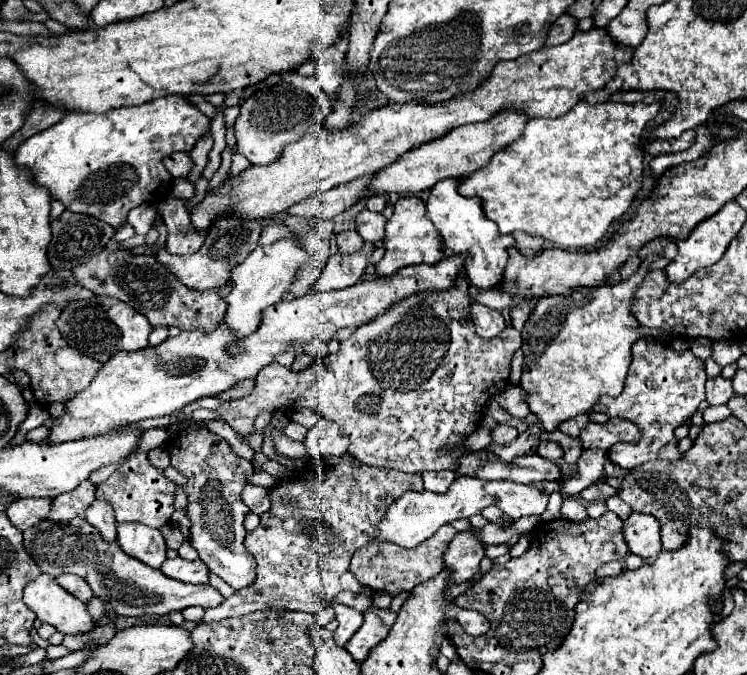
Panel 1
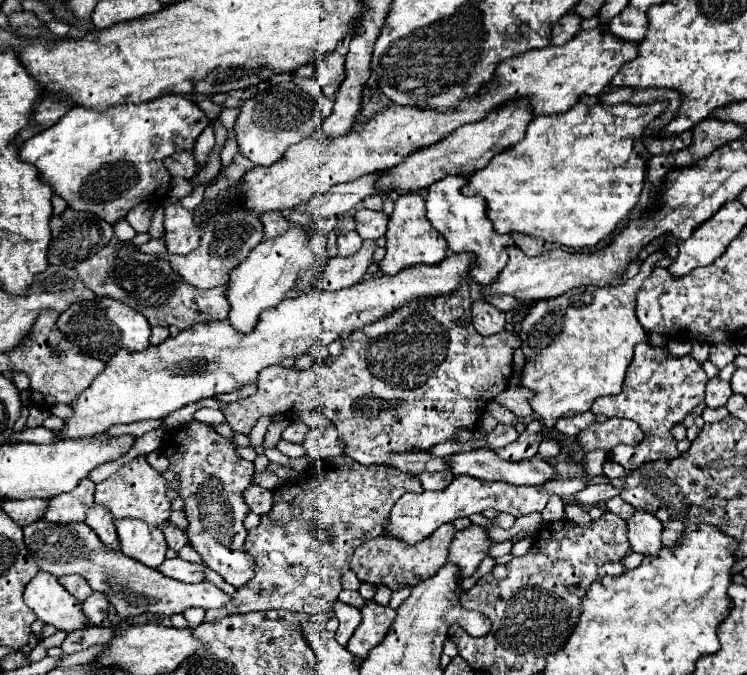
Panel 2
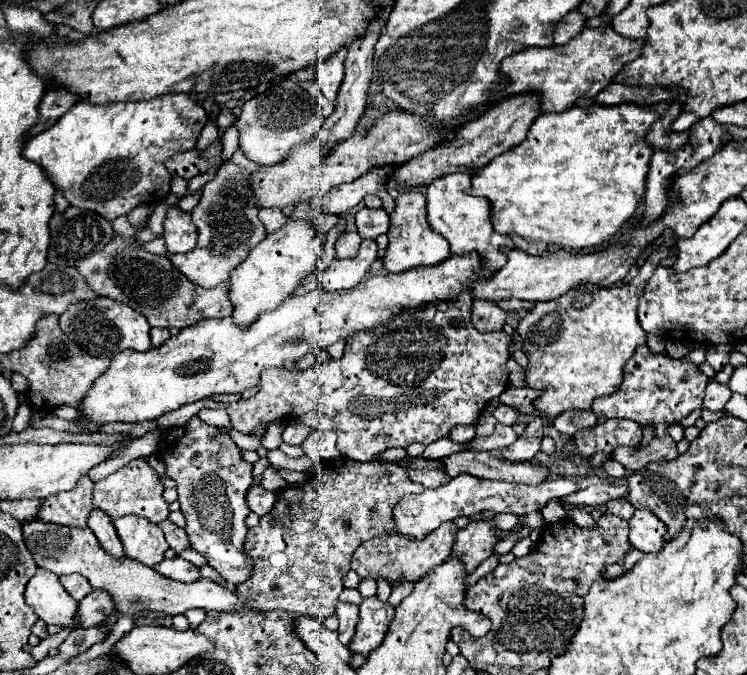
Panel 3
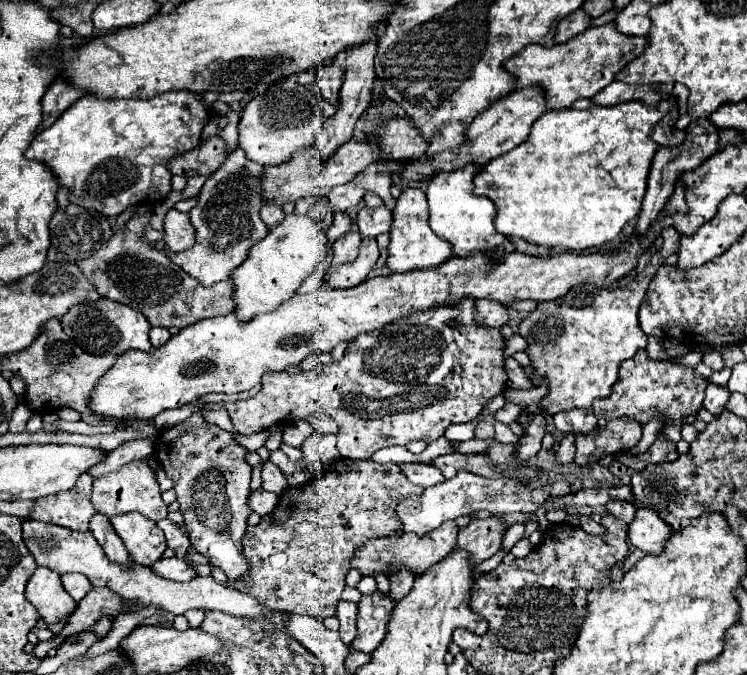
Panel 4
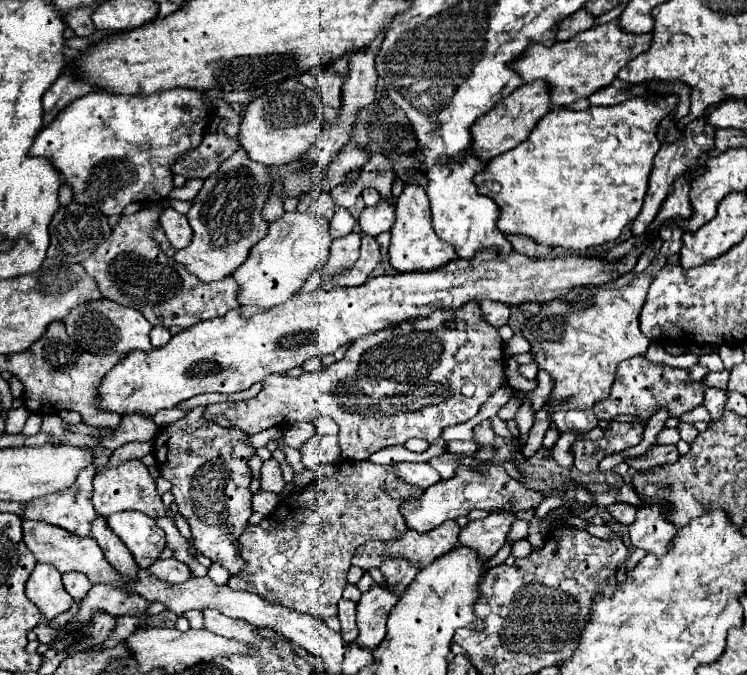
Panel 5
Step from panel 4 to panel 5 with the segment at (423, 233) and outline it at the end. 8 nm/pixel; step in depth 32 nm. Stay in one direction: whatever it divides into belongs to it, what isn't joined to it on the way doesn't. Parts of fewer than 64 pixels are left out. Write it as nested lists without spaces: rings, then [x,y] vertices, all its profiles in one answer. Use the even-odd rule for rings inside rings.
[[[410,184],[404,188],[404,192],[396,198],[396,222],[390,230],[390,266],[398,272],[412,272],[412,270],[428,270],[428,268],[440,268],[446,264],[446,260],[454,260],[456,252],[452,244],[440,240],[432,228],[430,222],[430,208],[428,198],[422,186]]]

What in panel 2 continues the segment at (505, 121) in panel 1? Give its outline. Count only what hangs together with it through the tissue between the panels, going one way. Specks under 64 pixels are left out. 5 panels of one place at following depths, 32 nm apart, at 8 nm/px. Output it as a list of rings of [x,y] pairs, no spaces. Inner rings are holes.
[[[526,100],[510,102],[510,104],[490,112],[488,118],[484,118],[480,122],[464,124],[464,126],[456,128],[452,134],[448,134],[444,140],[440,140],[428,148],[420,148],[420,152],[408,154],[408,158],[404,158],[400,164],[396,164],[380,174],[376,188],[378,188],[378,192],[396,190],[398,194],[406,194],[406,192],[418,192],[422,188],[428,188],[430,184],[434,184],[446,176],[468,176],[468,174],[484,168],[496,152],[502,152],[504,148],[510,148],[512,144],[516,144],[516,140],[522,140],[524,128],[528,126],[528,122],[532,118],[534,116],[532,116],[530,104]]]

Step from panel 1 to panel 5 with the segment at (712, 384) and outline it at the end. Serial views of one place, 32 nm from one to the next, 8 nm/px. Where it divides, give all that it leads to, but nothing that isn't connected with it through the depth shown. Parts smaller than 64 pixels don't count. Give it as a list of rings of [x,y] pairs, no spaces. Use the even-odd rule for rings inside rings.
[[[708,388],[706,396],[704,396],[704,406],[710,412],[712,420],[718,420],[724,412],[724,404],[726,404],[726,390],[718,390],[718,388]]]

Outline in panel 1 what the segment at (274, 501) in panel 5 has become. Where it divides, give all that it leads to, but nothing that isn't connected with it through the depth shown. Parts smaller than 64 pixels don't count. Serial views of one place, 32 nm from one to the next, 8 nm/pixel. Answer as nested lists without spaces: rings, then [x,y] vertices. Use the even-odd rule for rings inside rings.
[[[246,486],[242,490],[242,502],[250,508],[250,512],[254,514],[264,514],[270,510],[270,498],[268,498],[268,490],[262,486]]]

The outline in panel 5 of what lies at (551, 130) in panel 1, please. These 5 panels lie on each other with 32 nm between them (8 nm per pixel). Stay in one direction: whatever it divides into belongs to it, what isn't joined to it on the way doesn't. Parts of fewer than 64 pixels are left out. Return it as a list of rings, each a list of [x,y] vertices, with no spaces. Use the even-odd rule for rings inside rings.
[[[666,94],[654,102],[632,98],[618,106],[590,106],[584,112],[550,110],[526,142],[492,158],[476,178],[478,194],[490,196],[500,208],[498,230],[568,250],[616,240],[642,208],[652,160],[660,150],[656,128],[676,104],[678,96]],[[488,182],[500,184],[500,190],[488,190]]]

